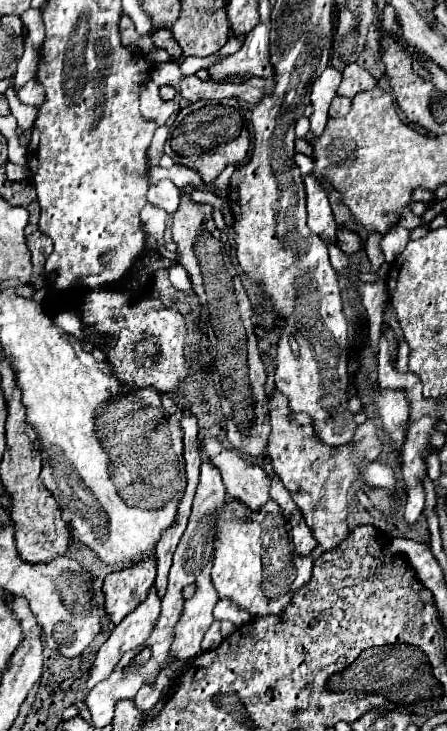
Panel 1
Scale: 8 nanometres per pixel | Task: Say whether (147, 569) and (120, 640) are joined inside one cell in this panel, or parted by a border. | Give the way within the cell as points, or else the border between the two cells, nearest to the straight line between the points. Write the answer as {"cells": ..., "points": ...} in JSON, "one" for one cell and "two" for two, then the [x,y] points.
{"cells":"two","points":[[115,625],[123,621],[131,611],[135,610],[135,607],[141,601],[144,601],[148,590],[155,584]]}

